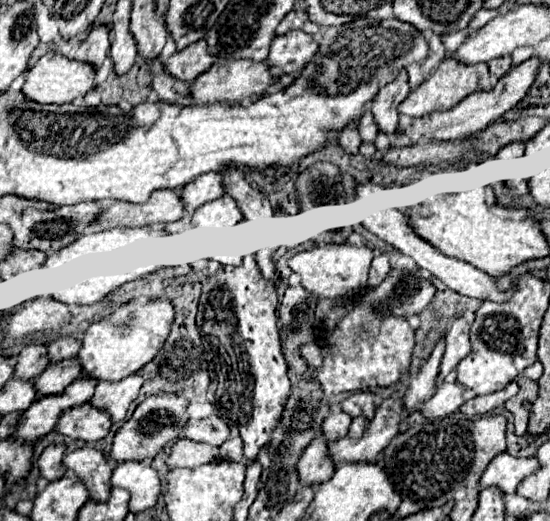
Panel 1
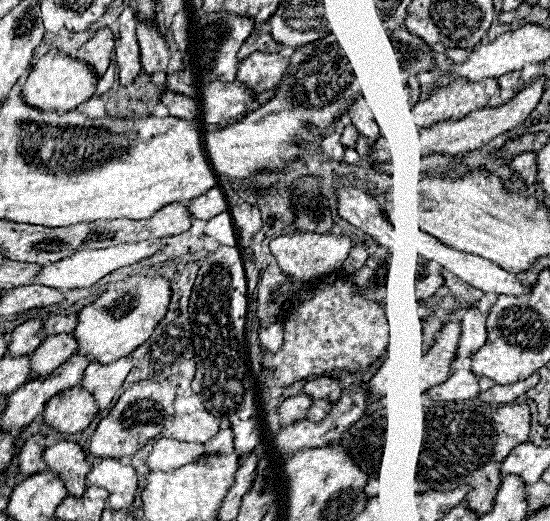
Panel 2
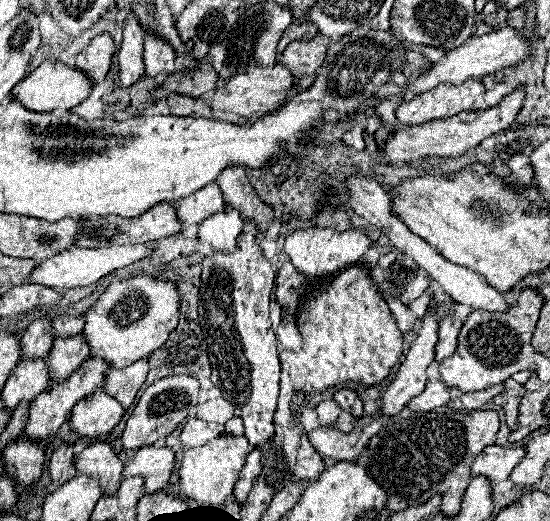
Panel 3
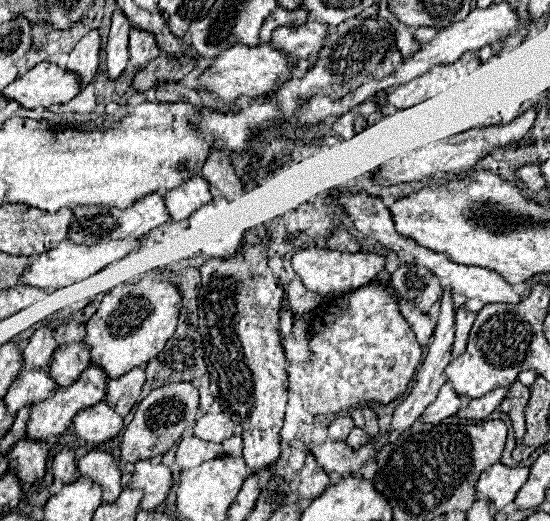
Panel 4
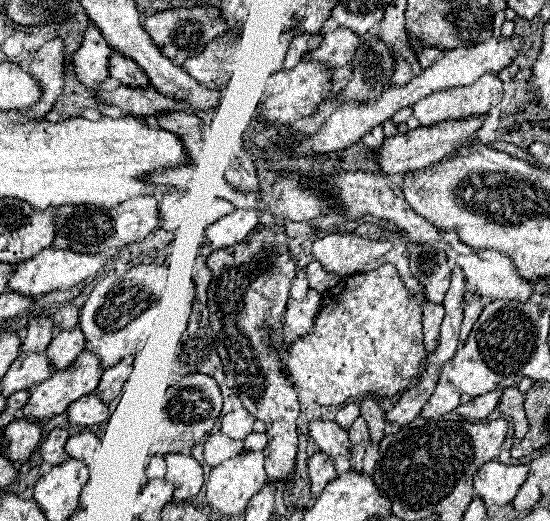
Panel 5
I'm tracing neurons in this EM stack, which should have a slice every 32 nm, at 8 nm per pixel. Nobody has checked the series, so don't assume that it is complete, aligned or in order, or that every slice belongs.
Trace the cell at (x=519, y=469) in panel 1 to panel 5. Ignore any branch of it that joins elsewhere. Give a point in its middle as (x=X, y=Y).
(x=497, y=485)

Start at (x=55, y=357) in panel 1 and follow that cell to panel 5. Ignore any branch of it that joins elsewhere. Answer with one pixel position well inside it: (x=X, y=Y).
(x=68, y=318)

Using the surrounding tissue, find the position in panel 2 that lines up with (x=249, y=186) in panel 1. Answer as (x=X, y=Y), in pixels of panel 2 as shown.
(x=240, y=199)

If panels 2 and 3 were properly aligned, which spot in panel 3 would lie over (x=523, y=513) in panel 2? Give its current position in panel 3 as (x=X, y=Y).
(x=492, y=509)

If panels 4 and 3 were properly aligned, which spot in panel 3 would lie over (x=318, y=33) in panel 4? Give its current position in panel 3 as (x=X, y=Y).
(x=325, y=46)

